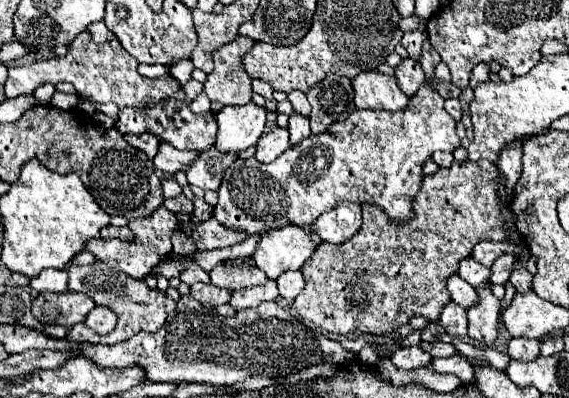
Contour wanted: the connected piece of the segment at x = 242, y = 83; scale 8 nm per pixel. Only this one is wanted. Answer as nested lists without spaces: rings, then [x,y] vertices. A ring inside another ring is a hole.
[[[236,36],[232,42],[220,46],[214,56],[214,72],[204,82],[204,94],[223,105],[244,105],[252,98],[252,78],[244,70],[242,56],[252,50],[256,42],[246,36]]]

